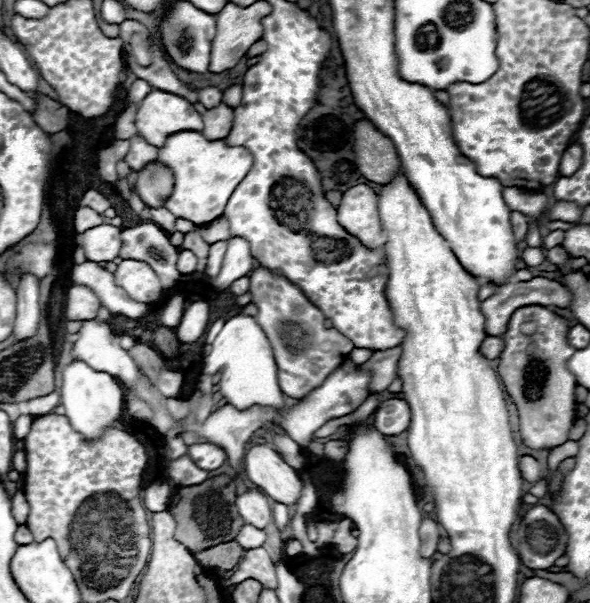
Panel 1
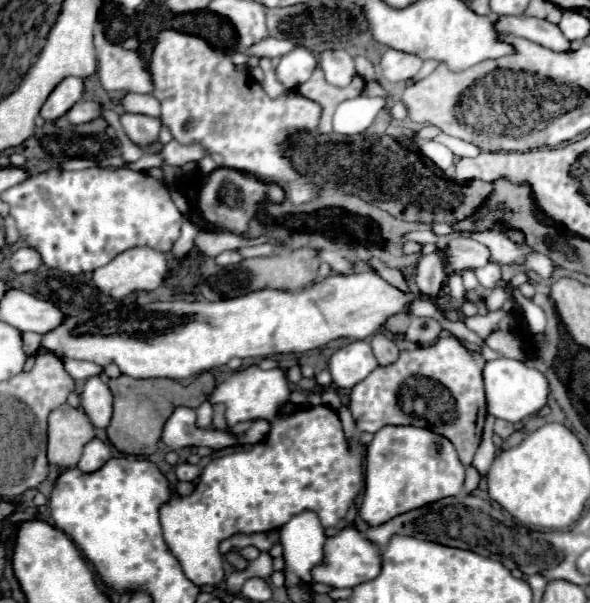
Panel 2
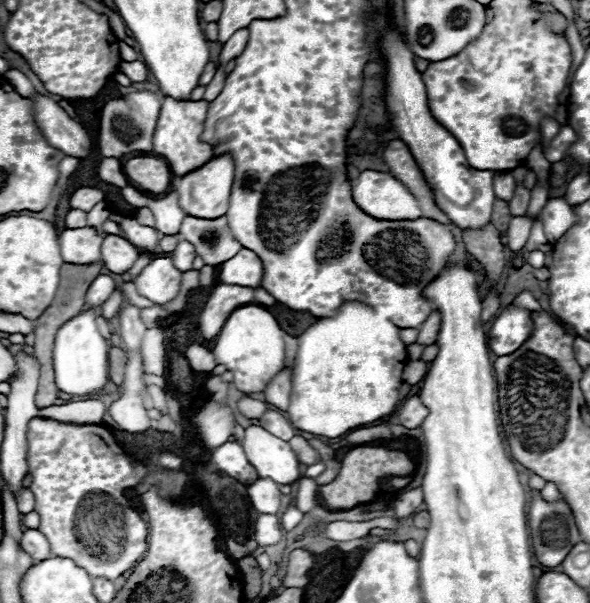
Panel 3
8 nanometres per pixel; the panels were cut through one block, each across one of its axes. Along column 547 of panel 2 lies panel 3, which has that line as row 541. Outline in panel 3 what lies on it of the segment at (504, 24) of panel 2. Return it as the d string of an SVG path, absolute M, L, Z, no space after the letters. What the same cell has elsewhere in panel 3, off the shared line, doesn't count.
M24 530L20 544L34 560L44 560L50 556L50 544L40 530Z

